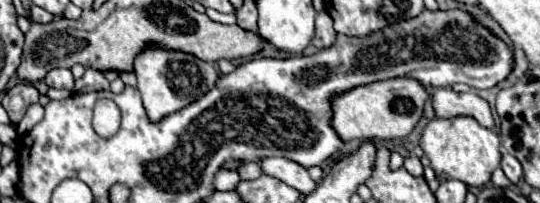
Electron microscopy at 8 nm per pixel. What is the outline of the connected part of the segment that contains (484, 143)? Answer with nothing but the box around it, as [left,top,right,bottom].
[420,115,500,187]

